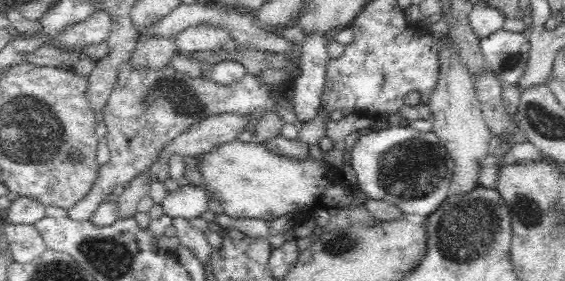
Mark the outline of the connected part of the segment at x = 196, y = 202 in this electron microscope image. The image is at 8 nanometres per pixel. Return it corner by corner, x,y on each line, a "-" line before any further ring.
180,185
178,190
167,192
161,202
162,211
171,218
183,217
191,220
208,210
209,198
210,193
205,185

